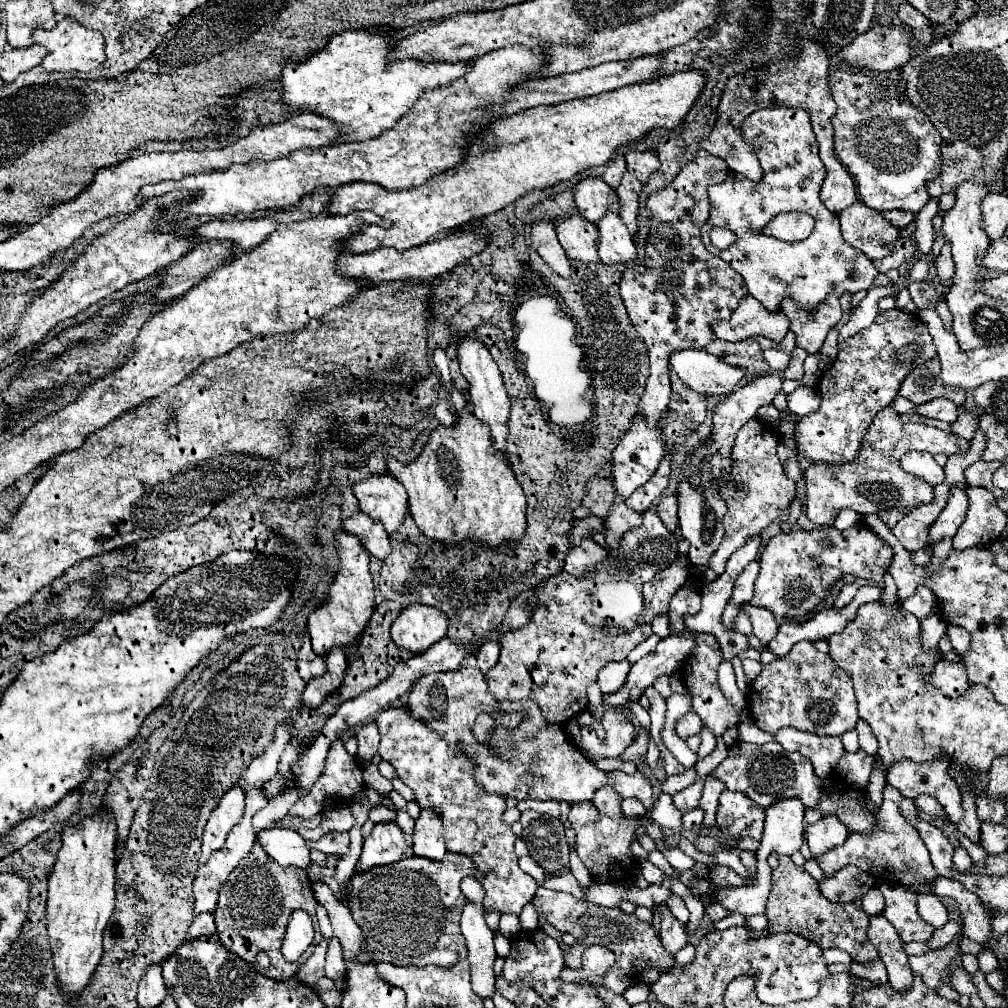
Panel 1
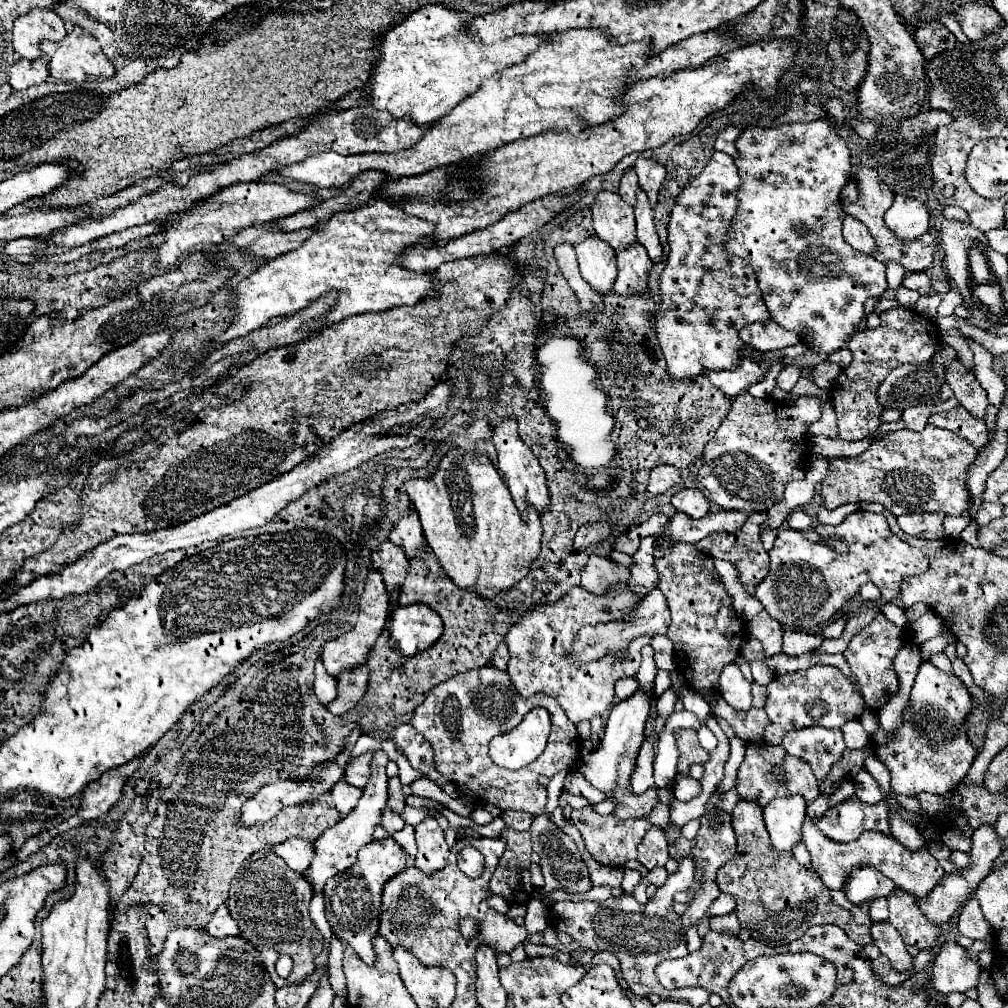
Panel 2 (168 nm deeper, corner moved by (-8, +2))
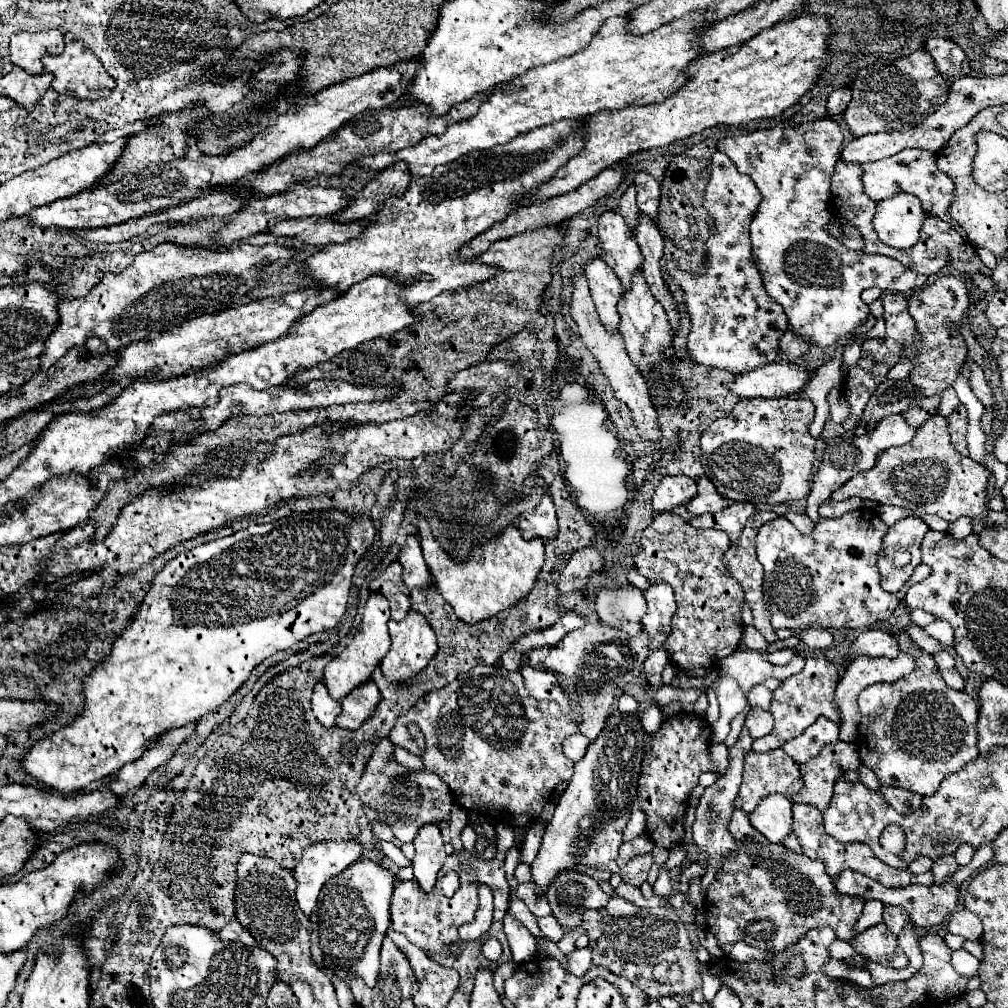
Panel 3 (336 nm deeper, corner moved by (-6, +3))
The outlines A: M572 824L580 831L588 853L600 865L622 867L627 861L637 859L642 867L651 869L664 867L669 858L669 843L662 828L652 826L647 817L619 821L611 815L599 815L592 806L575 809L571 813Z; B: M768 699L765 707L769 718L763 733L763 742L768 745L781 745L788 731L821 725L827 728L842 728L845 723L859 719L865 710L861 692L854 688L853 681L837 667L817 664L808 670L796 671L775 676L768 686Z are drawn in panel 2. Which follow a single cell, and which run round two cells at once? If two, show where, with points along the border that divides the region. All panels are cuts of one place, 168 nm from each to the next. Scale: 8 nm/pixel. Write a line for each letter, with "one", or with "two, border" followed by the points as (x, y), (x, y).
A: two, border (653, 826), (643, 835), (637, 845), (637, 858)
B: one

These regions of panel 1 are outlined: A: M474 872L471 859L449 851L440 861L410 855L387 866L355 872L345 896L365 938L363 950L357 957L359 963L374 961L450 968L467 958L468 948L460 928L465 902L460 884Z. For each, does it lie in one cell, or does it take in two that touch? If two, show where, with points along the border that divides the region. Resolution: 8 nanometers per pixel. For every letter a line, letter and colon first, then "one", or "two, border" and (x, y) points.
A: one

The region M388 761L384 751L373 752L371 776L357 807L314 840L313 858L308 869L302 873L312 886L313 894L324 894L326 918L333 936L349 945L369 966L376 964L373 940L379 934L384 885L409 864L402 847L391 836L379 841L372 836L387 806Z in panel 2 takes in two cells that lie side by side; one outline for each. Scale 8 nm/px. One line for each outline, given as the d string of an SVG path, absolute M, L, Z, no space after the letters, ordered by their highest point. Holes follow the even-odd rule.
M382 750L373 752L371 761L371 776L368 784L363 790L362 797L358 800L357 807L348 813L344 818L339 818L337 823L326 829L320 837L317 837L313 842L313 858L305 869L302 875L312 886L313 894L321 893L326 886L326 881L329 878L339 875L355 865L357 853L359 849L364 848L368 843L374 841L372 836L374 830L380 825L382 813L387 806L388 800L388 775L386 775L386 763L389 759L386 753Z
M388 836L384 840L374 840L359 849L355 865L326 881L323 894L330 930L339 941L349 945L366 965L376 964L373 940L379 934L384 885L407 868L408 864L407 855L402 847Z

